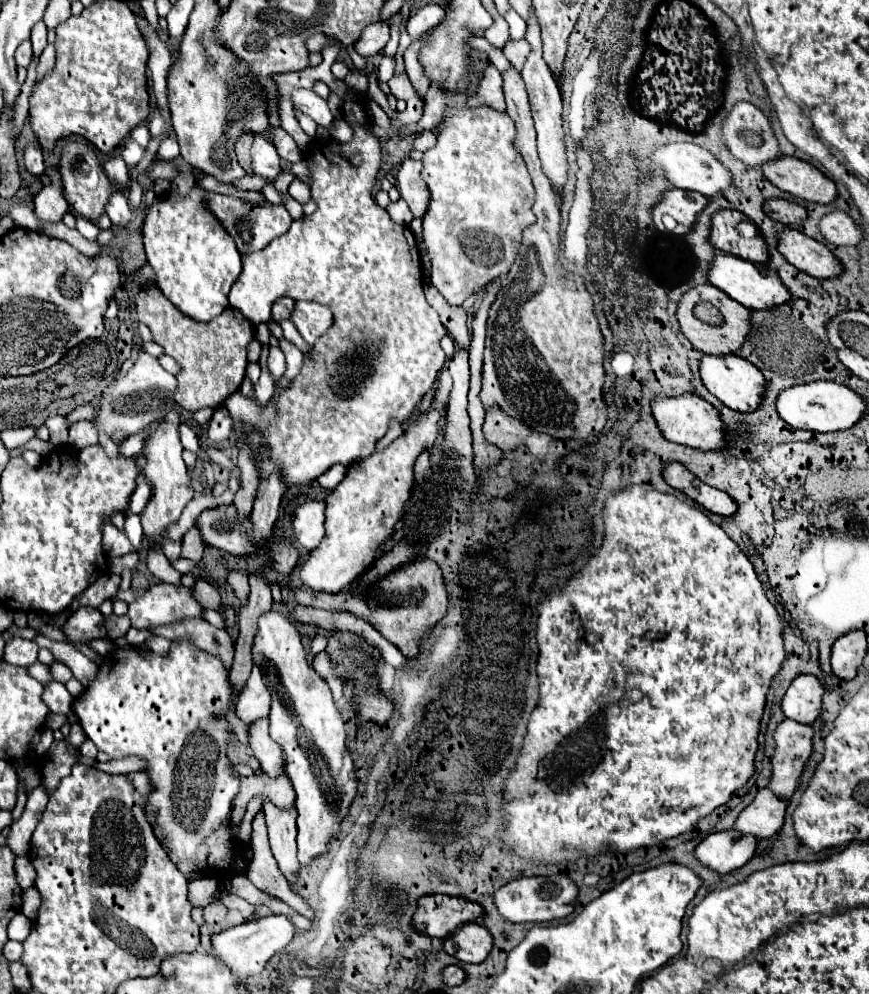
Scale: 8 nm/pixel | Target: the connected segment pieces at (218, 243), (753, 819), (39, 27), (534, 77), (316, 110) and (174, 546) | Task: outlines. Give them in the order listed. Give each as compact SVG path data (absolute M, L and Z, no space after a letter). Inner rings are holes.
M194 185L186 195L166 191L148 207L142 241L148 263L156 271L156 285L172 305L194 321L210 321L228 309L228 293L240 277L242 263L234 239L206 207L206 191Z
M760 789L754 801L740 813L736 831L750 833L758 839L772 837L784 825L788 801L776 797L770 789Z
M42 21L36 23L36 27L32 29L30 41L32 41L32 47L34 47L34 55L38 57L44 51L44 47L46 47L46 25Z
M536 15L530 17L528 21L528 31L526 31L526 41L532 45L532 53L528 55L528 61L522 69L522 79L528 89L530 105L532 105L532 117L534 117L534 127L538 133L538 155L542 161L544 175L550 179L552 189L562 193L566 181L568 181L568 159L566 159L566 143L564 143L564 129L562 129L562 97L556 81L552 79L552 73L548 73L548 67L544 67L542 59L542 41L540 41L540 25L536 21Z
M298 89L294 91L294 105L298 111L310 115L318 125L330 127L334 123L334 117L328 109L326 99L322 99L320 95L316 95L312 89Z
M181 541L179 542L167 542L163 544L162 546L163 552L166 555L166 557L169 559L170 562L174 562L178 559L180 559L180 553L181 553Z

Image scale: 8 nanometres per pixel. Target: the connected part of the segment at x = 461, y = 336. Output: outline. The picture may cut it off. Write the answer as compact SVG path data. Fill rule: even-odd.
M424 283L424 289L426 291L426 299L428 303L438 311L444 327L448 329L450 337L456 341L458 349L462 347L468 347L470 345L470 333L468 333L468 327L466 327L466 311L462 307L452 307L446 303L446 299L442 299L436 291L436 287L432 287L432 283Z

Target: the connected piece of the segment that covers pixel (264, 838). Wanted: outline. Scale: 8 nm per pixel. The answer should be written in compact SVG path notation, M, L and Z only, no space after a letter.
M258 813L252 821L252 847L254 847L254 859L248 865L246 877L262 891L282 899L284 903L294 907L300 915L311 920L314 918L314 910L300 897L292 895L288 881L276 867L276 861L272 859L270 847L268 847L268 835L266 835L266 823L264 815Z

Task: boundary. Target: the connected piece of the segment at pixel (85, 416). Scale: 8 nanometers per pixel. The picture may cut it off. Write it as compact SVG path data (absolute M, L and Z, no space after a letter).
M103 395L96 397L90 403L77 407L74 411L66 415L66 421L68 423L68 427L70 427L73 423L80 420L93 420L101 407L101 402L103 399Z

